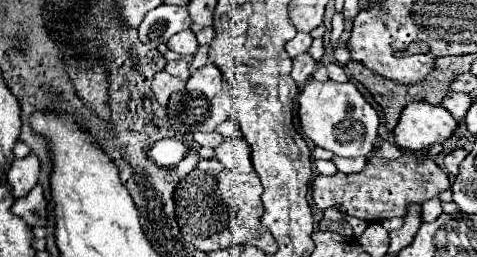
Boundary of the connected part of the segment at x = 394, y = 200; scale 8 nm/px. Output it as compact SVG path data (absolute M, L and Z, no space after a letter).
M373 157L367 161L361 173L353 173L353 175L337 173L333 177L317 175L313 181L313 201L321 211L337 209L345 215L359 217L367 223L379 223L391 217L405 217L409 205L413 203L421 205L423 201L437 199L439 193L449 187L451 185L447 173L433 159L415 161L411 157L405 159Z

